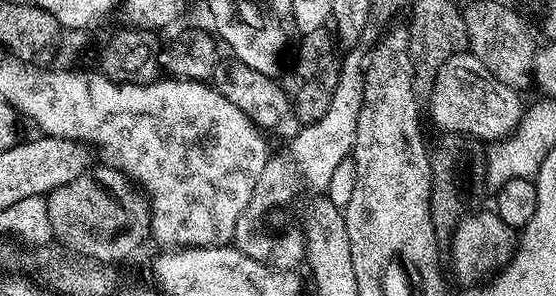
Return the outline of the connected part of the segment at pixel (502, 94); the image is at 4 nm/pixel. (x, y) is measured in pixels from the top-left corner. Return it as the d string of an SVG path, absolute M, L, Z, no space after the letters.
M458 52L444 59L433 78L433 91L429 94L429 114L438 126L438 131L450 134L470 134L486 144L513 133L521 123L522 96L516 89L500 83L492 75L480 69L472 70L474 57L469 52Z

